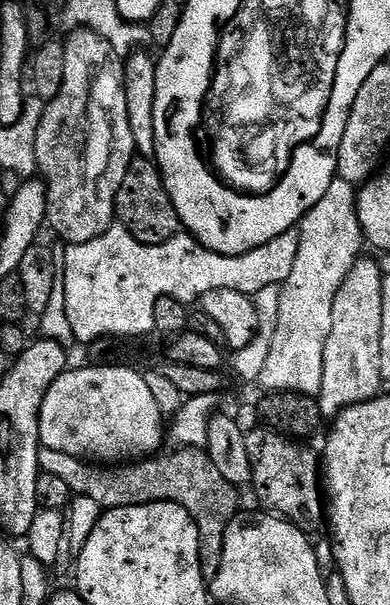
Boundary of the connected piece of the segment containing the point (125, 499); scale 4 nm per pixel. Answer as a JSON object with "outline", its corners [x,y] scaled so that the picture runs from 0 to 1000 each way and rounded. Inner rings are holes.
{"outline":[[[451,740],[444,745],[444,750],[413,749],[336,767],[274,770],[169,754],[169,747],[105,742],[97,770],[105,779],[149,787],[187,818],[241,826],[241,833],[267,843],[367,836],[372,830],[444,830],[477,840],[513,881],[513,931],[526,957],[538,959],[569,932],[579,873],[590,860],[618,848],[618,812],[549,774],[521,742]]]}

